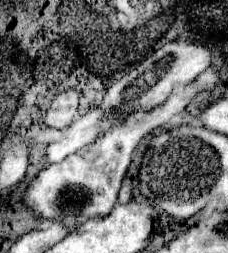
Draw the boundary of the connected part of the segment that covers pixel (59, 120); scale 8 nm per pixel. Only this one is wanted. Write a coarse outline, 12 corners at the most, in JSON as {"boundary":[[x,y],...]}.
{"boundary":[[77,89],[53,97],[45,123],[65,129],[77,109]]}

